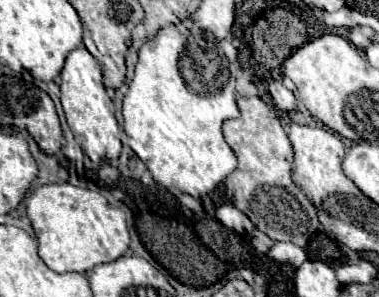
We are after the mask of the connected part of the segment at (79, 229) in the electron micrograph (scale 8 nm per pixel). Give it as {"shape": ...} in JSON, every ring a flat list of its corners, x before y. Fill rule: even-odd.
{"shape":[[55,183,55,185,43,185,35,189,27,199,27,215,31,219,31,225,35,229,37,241,39,241,39,257,45,261,49,269,55,273,85,273,91,267,99,263,111,263,119,257,123,257,129,251,129,231,125,213,119,207,113,207,101,193,73,187,71,183]]}

